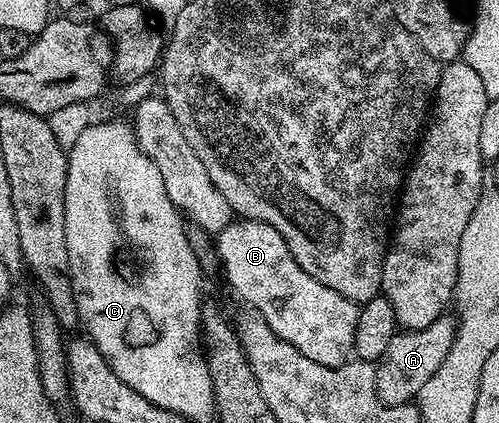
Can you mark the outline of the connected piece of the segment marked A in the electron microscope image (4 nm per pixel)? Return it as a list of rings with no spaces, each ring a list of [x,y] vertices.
[[[444,315],[429,323],[429,327],[396,332],[375,365],[377,395],[386,405],[406,405],[418,398],[421,387],[425,387],[425,383],[437,375],[437,367],[445,363],[445,355],[449,355],[449,347],[453,347],[456,324],[454,316]]]

